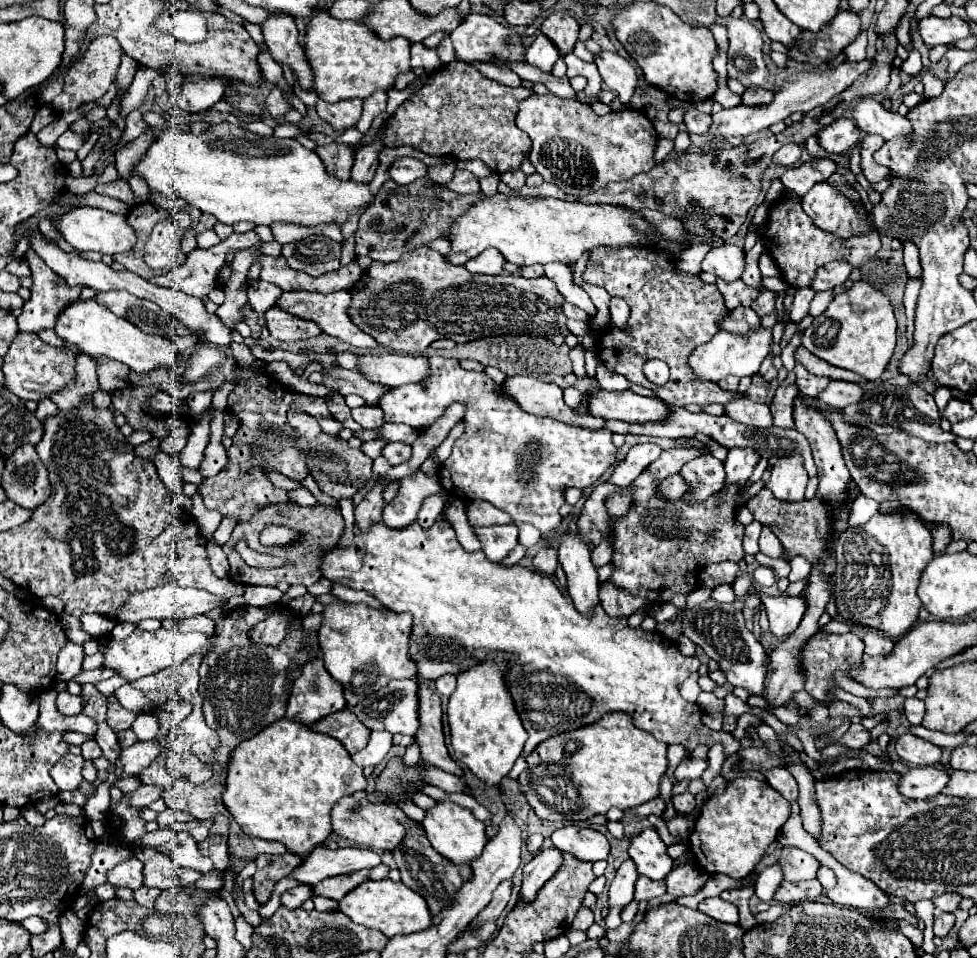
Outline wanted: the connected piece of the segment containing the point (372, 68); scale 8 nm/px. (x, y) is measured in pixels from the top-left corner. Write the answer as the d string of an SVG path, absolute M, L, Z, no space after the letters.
M328 11L314 13L306 27L306 59L314 71L314 91L328 103L344 99L366 99L376 91L390 91L402 73L410 73L410 41L396 37L380 41L380 37L362 21L340 21Z

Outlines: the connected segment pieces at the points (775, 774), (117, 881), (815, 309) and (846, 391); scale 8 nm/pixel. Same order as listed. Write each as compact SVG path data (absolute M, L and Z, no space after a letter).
M776 767L770 771L764 771L764 777L768 779L768 783L782 793L782 797L786 799L796 799L798 797L798 785L794 781L794 777L790 777L790 771L786 767Z
M132 857L124 863L118 863L114 869L110 869L108 883L114 887L128 887L128 889L136 891L136 889L144 887L142 885L142 869L144 869L142 861Z
M832 291L816 293L814 299L812 299L812 303L810 303L810 315L814 315L814 317L822 315L822 313L826 311L826 307L832 303L832 301L830 301L830 295L834 295L834 293L832 293Z
M832 381L824 393L818 395L820 401L824 401L830 407L844 409L846 405L858 403L862 399L862 385L850 383L850 381Z

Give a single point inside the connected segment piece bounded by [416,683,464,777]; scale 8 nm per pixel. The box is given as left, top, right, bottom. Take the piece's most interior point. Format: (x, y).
(430, 737)

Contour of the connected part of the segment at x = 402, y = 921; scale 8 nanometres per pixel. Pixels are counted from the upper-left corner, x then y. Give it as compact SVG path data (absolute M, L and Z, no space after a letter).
M382 879L382 881L364 881L356 889L352 889L338 905L338 911L348 915L352 921L368 927L368 929L378 929L382 931L388 939L394 935L410 935L416 931L424 931L432 925L432 915L428 911L426 901L408 889L402 881L392 881L392 879Z

